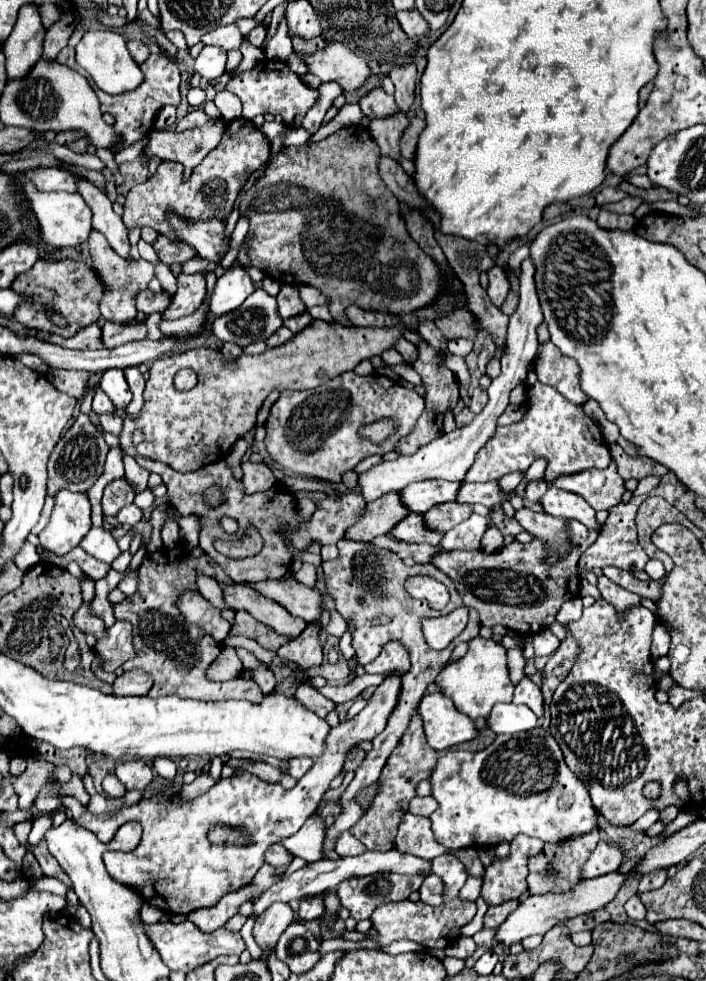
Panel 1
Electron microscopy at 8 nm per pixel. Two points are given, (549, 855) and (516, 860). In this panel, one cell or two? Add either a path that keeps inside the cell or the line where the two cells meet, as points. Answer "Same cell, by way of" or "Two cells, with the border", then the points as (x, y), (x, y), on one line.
Two cells, with the border (528, 891), (528, 858), (531, 858), (533, 855), (538, 854), (538, 852), (540, 852), (540, 850), (544, 847), (545, 843)

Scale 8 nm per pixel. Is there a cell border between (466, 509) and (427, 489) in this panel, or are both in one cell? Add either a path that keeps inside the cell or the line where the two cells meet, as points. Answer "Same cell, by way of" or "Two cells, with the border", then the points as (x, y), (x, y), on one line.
Two cells, with the border (425, 514), (426, 512), (430, 511), (430, 508), (436, 506), (436, 504), (457, 501)

